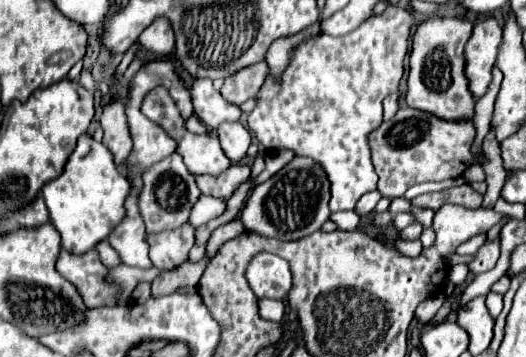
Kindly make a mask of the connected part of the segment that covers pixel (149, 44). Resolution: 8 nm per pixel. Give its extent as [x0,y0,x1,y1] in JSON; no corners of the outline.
[138,18,174,58]

